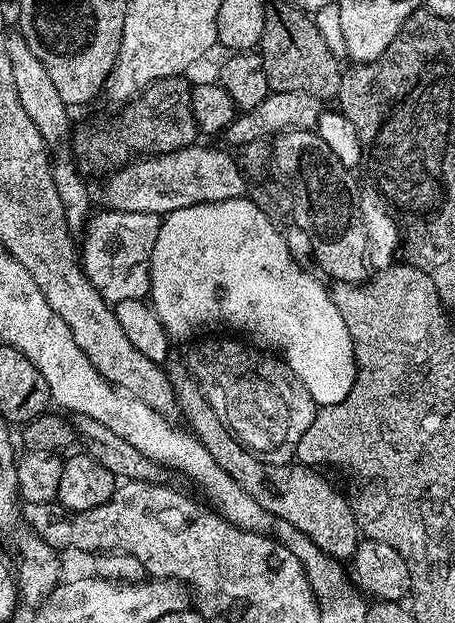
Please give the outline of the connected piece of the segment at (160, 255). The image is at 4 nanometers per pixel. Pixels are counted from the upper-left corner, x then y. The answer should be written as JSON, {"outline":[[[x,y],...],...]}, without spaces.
{"outline":[[[244,195],[237,199],[225,199],[217,203],[201,203],[193,207],[181,207],[177,211],[166,214],[159,222],[157,231],[157,243],[153,243],[151,252],[151,292],[149,294],[149,304],[155,310],[157,319],[165,327],[168,337],[172,342],[187,341],[194,333],[199,333],[202,329],[215,329],[220,325],[220,330],[230,331],[232,334],[240,333],[243,339],[250,344],[264,350],[274,351],[282,357],[283,362],[301,379],[301,383],[309,391],[309,395],[315,400],[316,406],[322,407],[341,403],[345,395],[355,382],[355,352],[353,351],[353,339],[349,335],[349,327],[345,327],[345,319],[341,319],[341,311],[333,303],[328,286],[318,276],[310,277],[301,266],[295,262],[295,257],[291,254],[291,249],[287,246],[287,241],[275,230],[273,222],[267,218],[267,213],[259,205],[254,205],[250,201],[250,196]]]}

